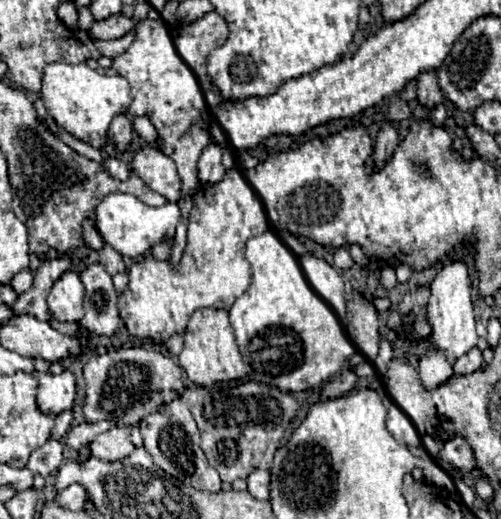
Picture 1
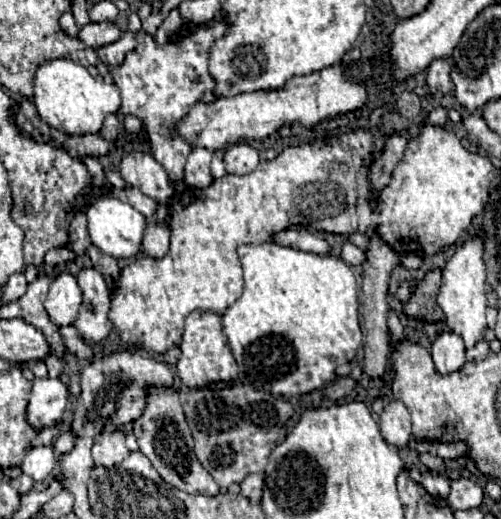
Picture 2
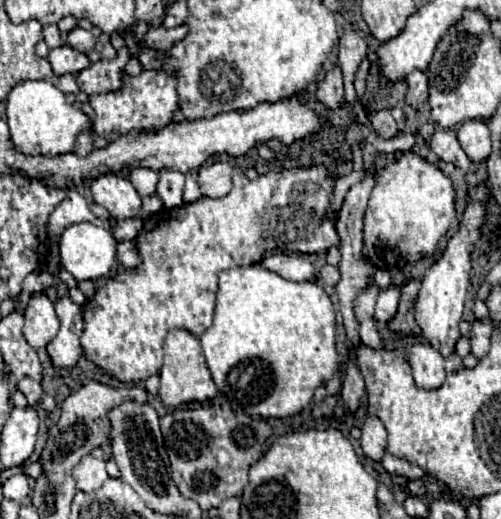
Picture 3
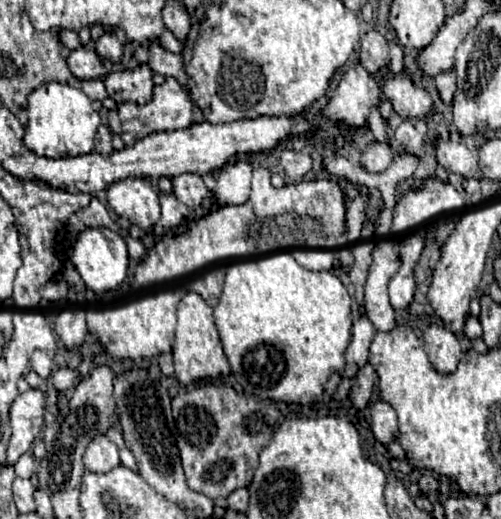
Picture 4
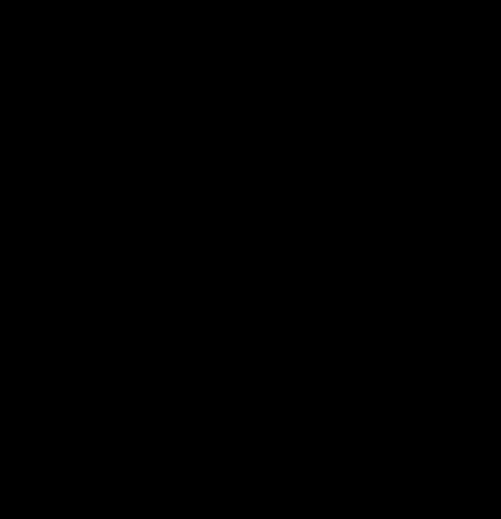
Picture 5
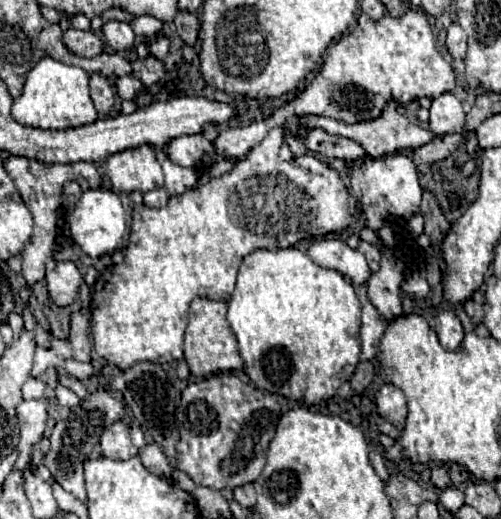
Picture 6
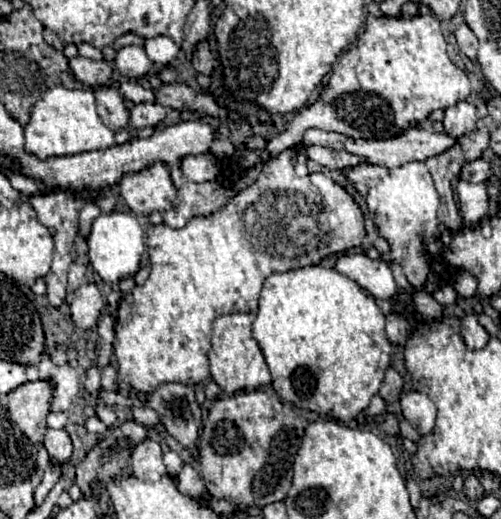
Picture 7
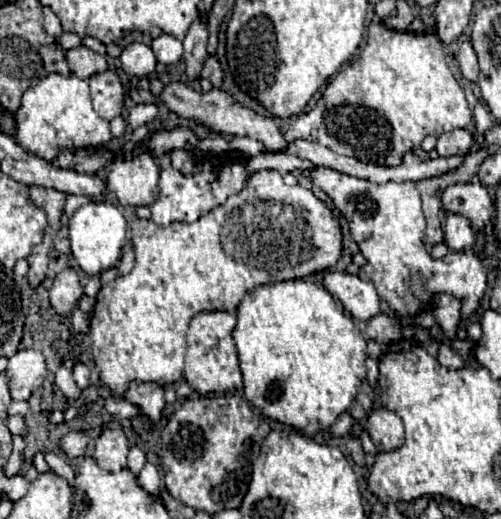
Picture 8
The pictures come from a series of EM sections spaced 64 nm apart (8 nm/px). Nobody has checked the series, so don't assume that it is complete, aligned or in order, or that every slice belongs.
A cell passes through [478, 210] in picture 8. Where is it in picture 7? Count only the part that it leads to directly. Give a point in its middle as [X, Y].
[479, 171]

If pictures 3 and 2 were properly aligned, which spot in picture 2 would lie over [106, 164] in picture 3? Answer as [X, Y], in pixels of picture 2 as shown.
[131, 140]

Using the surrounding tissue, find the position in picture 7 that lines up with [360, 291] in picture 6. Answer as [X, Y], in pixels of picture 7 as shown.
[382, 302]

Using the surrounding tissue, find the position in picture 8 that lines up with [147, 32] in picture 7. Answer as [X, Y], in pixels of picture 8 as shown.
[151, 27]

